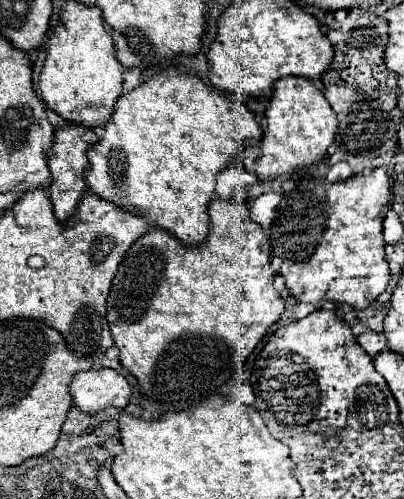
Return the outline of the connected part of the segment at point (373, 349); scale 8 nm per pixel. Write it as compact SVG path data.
M365 330L363 334L357 336L357 342L361 344L361 348L371 356L375 358L385 346L387 346L387 338L383 332L375 332L375 330Z

